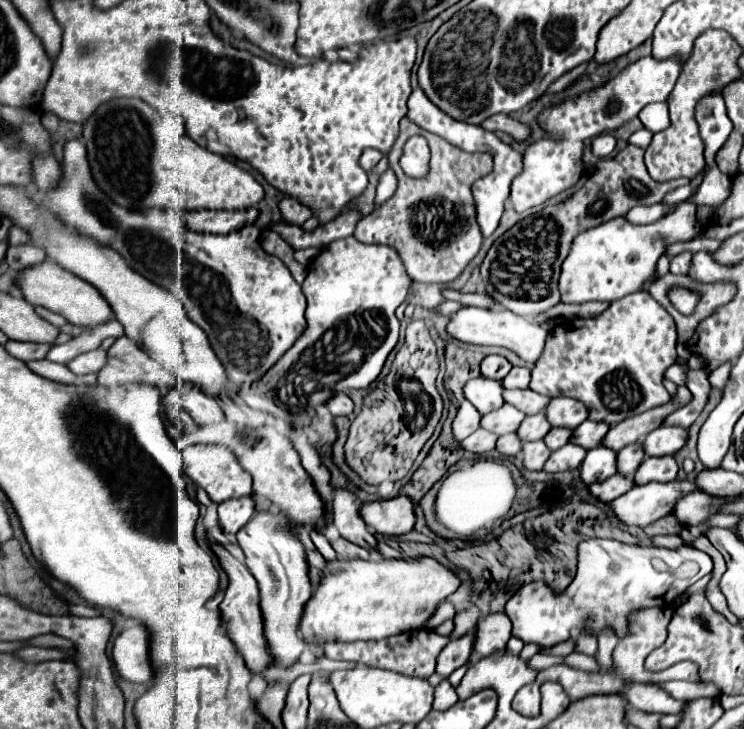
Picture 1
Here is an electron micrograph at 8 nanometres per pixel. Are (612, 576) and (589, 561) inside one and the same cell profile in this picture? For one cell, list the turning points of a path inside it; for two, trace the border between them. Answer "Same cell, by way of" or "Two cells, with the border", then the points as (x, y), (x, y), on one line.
Same cell, by way of (600, 569)

